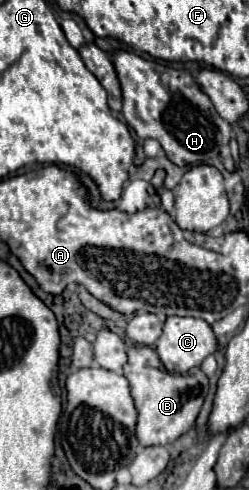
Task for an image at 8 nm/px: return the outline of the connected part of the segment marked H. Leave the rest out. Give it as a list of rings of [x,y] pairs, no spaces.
[[[115,52],[113,64],[115,64],[117,76],[119,76],[121,88],[123,88],[123,110],[121,112],[127,120],[127,124],[137,132],[139,138],[157,140],[173,164],[177,164],[177,166],[207,164],[209,160],[219,156],[219,150],[223,146],[229,144],[231,124],[221,120],[221,116],[213,108],[209,96],[205,96],[205,92],[201,92],[201,86],[197,84],[197,80],[193,80],[193,76],[189,72],[167,68],[155,60],[145,60],[133,52]]]

